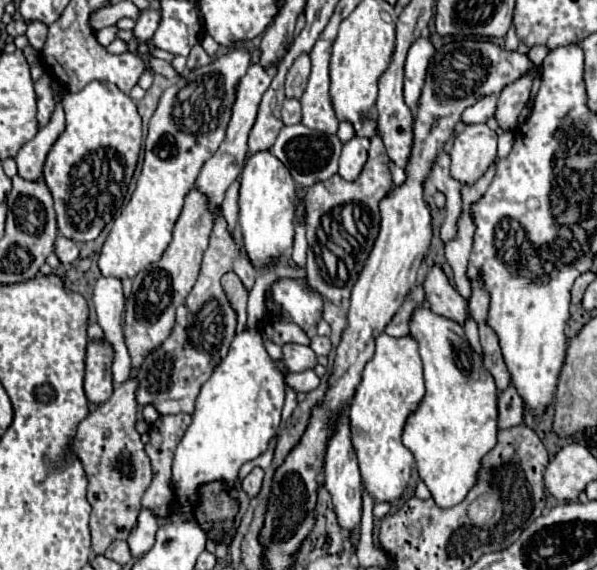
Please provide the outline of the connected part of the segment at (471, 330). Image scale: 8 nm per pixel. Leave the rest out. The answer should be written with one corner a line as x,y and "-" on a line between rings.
468,318
468,320
464,322
464,332
466,332
466,338
468,338
470,346
482,356
482,352
480,352
480,342
478,342
478,326
476,326
476,322
474,322
472,318

